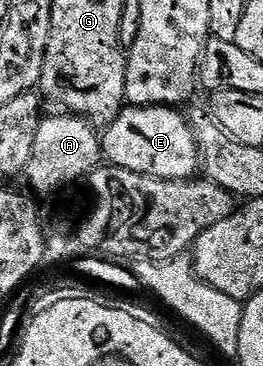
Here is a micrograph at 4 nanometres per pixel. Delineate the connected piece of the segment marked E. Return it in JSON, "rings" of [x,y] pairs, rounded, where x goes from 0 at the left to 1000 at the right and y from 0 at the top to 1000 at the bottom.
{"rings":[[[494,287],[471,290],[468,306],[445,317],[426,336],[403,347],[388,361],[388,421],[399,426],[403,443],[422,443],[437,462],[468,473],[494,473],[498,478],[563,478],[574,489],[722,489],[760,464],[764,426],[757,421],[757,391],[741,380],[741,355],[730,352],[722,333],[707,322],[681,317],[684,306],[658,292],[502,292]]]}

